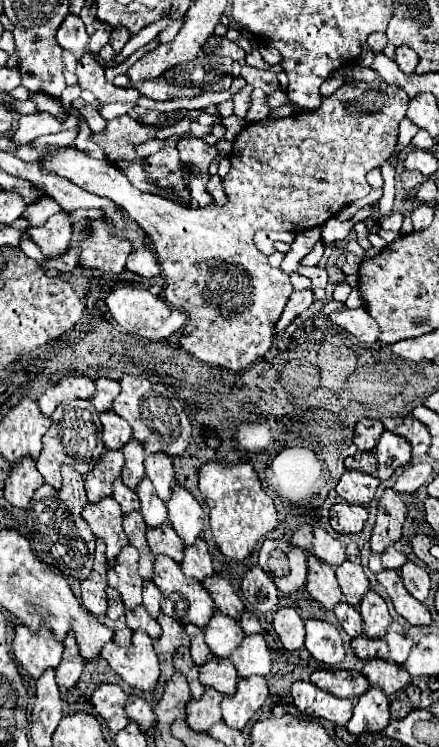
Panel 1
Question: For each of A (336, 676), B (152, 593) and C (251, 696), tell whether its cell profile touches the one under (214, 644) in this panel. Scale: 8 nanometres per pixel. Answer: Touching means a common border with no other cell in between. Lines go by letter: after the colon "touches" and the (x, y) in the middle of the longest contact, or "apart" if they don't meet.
A: apart
B: apart
C: apart

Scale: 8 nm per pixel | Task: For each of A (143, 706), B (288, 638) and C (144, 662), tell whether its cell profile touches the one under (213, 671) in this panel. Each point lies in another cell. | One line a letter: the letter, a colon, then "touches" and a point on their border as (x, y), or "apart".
A: apart
B: apart
C: apart

